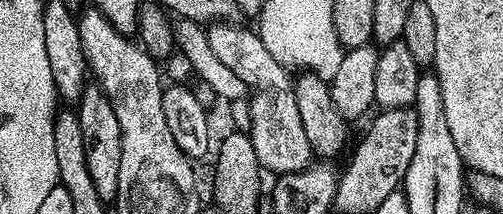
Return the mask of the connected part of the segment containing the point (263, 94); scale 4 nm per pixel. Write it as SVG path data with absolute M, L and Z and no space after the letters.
M217 22L206 27L209 44L214 53L223 64L227 64L247 85L251 100L251 127L249 133L251 143L257 152L257 160L264 171L275 170L276 175L296 174L298 170L305 169L311 165L313 155L309 136L305 136L305 124L301 124L301 112L297 112L297 96L295 95L295 84L288 67L277 64L265 48L263 39L254 29L242 30L242 25L230 22Z

